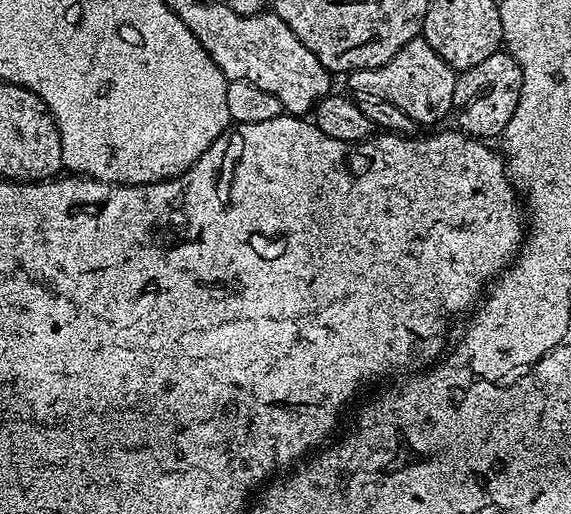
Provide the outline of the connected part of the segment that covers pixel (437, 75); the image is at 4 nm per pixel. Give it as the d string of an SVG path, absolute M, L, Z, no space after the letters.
M423 36L410 40L410 44L402 47L386 64L378 68L362 68L353 70L347 75L347 89L356 98L374 96L377 100L386 100L394 104L394 108L402 108L410 120L414 120L421 127L432 126L444 117L452 114L452 101L458 74L430 48L430 44Z

